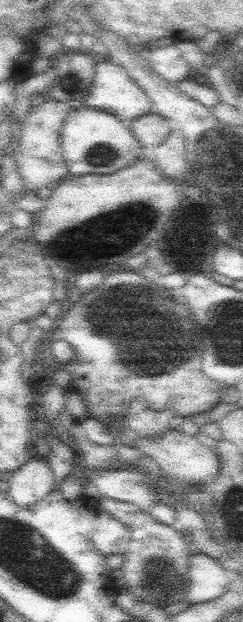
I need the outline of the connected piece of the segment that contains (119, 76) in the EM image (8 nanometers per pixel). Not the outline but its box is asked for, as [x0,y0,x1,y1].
[84,58,152,128]

